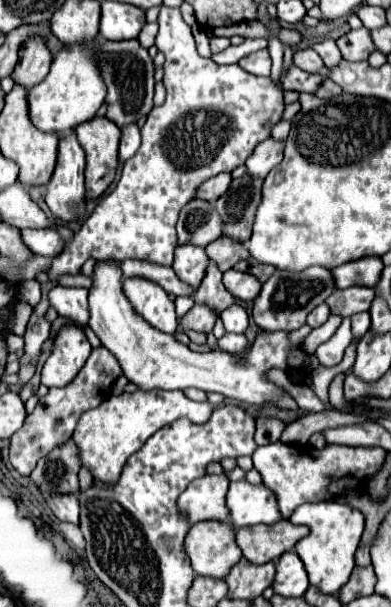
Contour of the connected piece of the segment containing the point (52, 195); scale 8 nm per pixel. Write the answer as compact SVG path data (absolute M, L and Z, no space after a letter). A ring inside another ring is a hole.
M75 133L61 137L53 177L47 183L47 207L59 221L77 221L85 215L85 153Z

